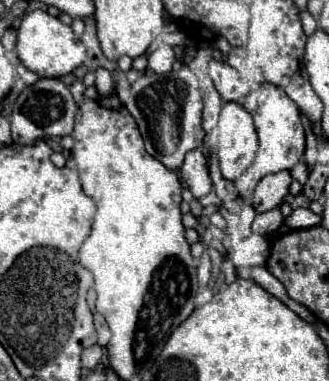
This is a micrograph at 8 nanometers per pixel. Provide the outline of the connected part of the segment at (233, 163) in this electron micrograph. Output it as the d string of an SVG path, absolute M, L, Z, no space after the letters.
M228 102L222 108L216 130L216 158L220 162L222 176L236 180L252 166L258 152L258 136L252 116L242 106Z

